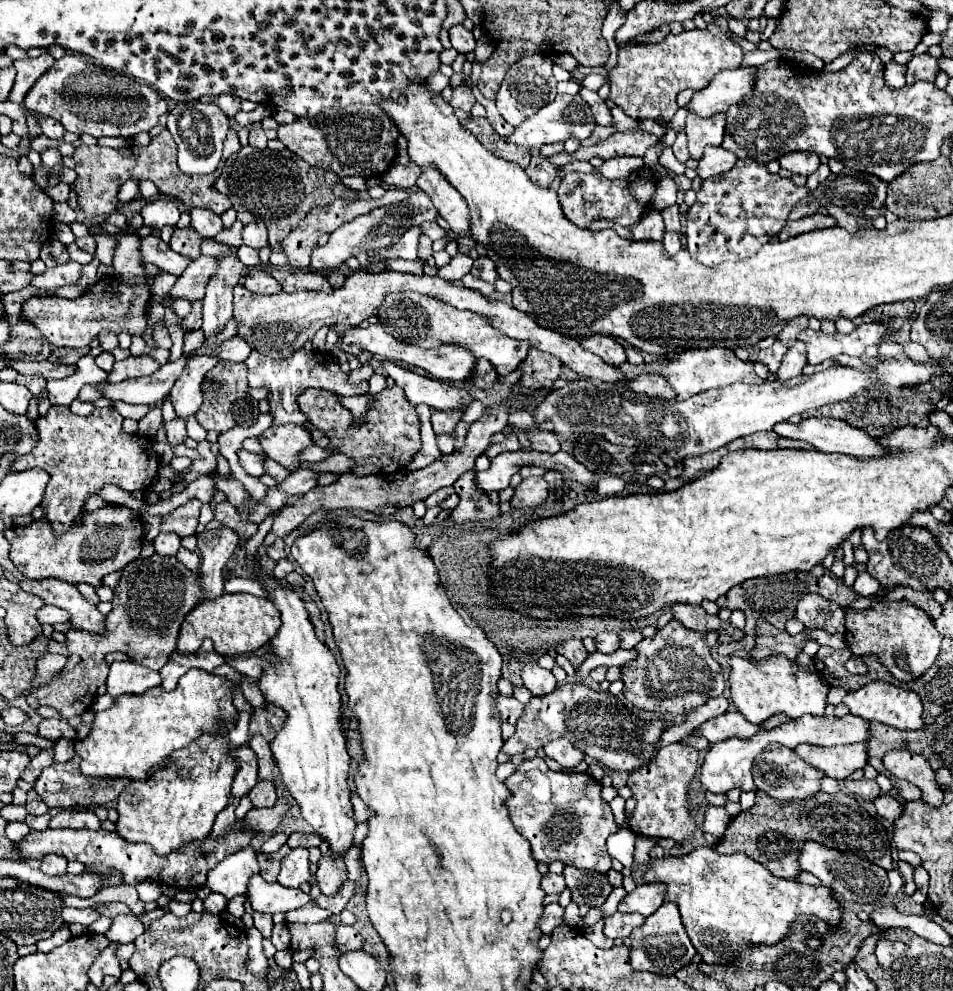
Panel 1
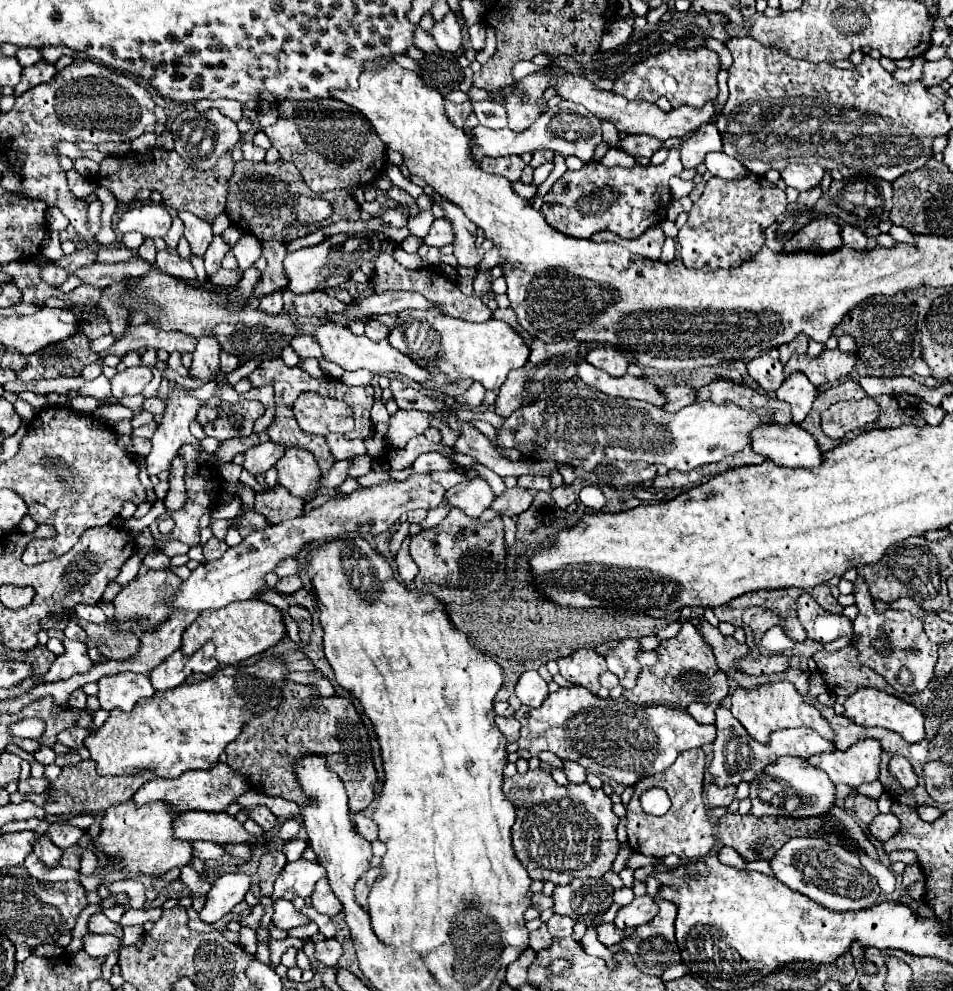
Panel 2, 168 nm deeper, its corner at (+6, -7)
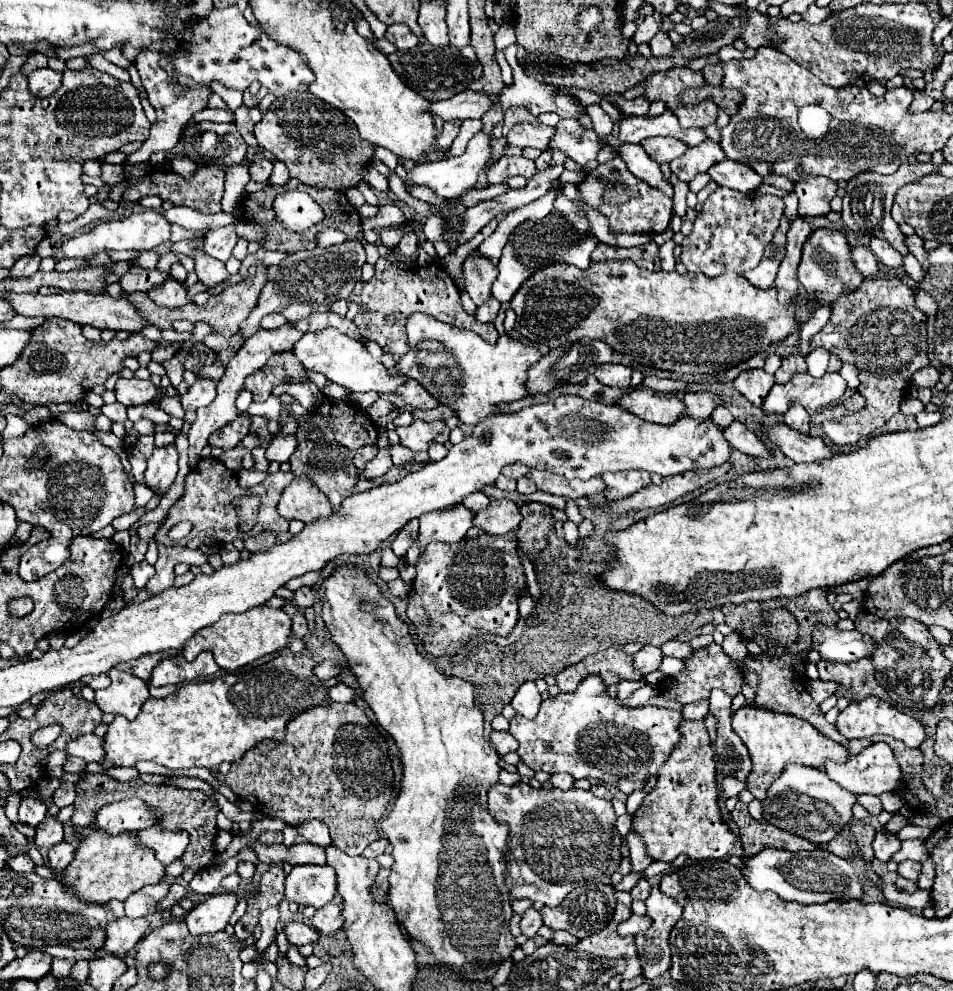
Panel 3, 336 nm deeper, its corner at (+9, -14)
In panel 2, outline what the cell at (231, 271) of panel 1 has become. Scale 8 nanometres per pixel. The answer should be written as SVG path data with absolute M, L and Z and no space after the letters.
M200 336L196 350L194 350L194 376L192 378L210 378L218 374L218 354L220 354L220 342L214 336Z

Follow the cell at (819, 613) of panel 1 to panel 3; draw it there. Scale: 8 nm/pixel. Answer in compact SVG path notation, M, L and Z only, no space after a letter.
M817 625L813 631L813 649L823 661L851 663L863 657L871 657L875 641L859 631L841 631L837 627Z

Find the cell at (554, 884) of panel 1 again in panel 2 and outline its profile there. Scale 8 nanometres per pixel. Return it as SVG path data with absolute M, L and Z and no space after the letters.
M538 892L532 896L532 906L536 910L546 910L546 908L552 908L554 906L554 896L546 896L544 892Z

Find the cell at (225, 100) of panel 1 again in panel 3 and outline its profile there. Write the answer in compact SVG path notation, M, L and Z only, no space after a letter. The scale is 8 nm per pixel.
M203 109L199 111L199 115L195 115L195 121L213 121L213 123L229 123L233 121L235 115L231 111L225 109Z

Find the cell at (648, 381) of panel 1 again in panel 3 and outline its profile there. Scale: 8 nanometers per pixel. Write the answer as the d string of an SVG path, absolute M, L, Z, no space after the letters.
M709 391L703 393L685 393L681 399L687 403L687 415L693 419L709 419L717 405L723 405L721 397Z

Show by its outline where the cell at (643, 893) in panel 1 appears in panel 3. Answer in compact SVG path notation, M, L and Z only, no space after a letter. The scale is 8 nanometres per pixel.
M631 915L627 921L619 923L617 931L619 931L619 935L625 937L625 935L637 935L639 931L647 931L649 927L651 927L651 919L647 915L643 915L643 917Z

